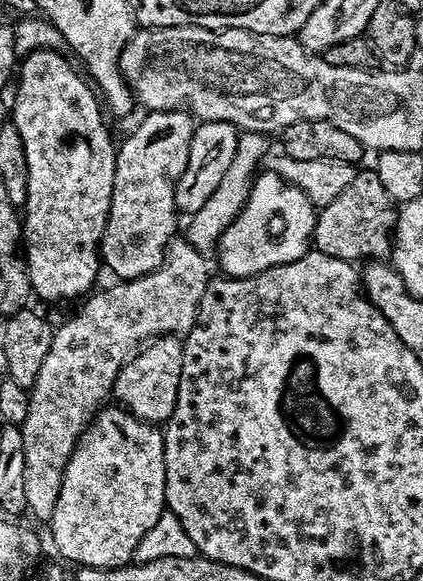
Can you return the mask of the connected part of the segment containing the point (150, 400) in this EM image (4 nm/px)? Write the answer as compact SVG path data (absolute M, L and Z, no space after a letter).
M159 336L148 341L121 367L115 380L113 398L135 418L152 424L166 424L177 404L177 388L181 384L183 344L175 336Z

